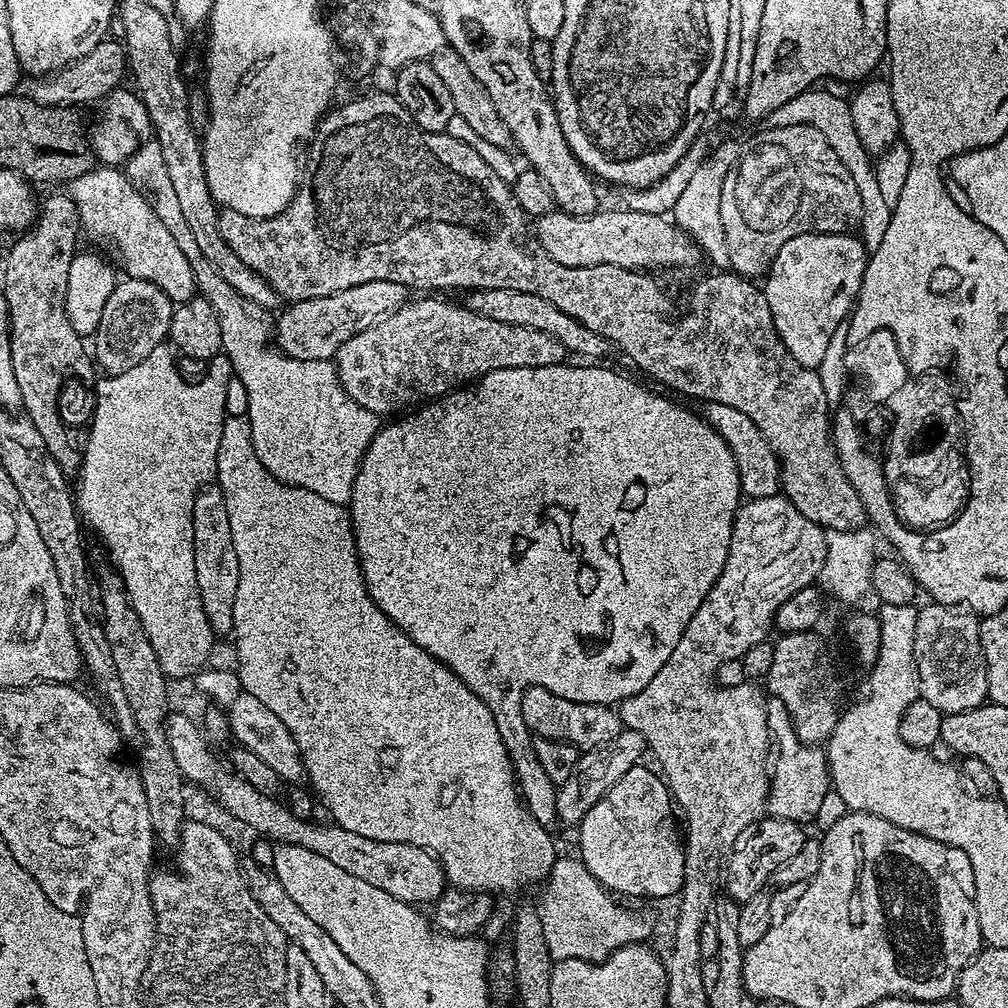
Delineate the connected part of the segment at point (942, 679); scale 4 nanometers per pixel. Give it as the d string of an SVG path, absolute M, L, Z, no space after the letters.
M928 602L916 614L914 626L914 662L920 683L920 699L930 702L945 714L974 710L988 700L988 667L980 641L980 620L975 612L960 606Z

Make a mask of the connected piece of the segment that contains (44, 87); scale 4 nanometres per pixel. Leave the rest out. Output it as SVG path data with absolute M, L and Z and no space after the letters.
M105 38L98 42L98 46L94 46L94 50L90 50L90 54L86 54L82 58L78 58L73 64L68 64L64 68L60 68L57 72L49 72L44 75L36 74L31 77L32 80L26 89L26 95L29 100L38 102L44 108L46 106L54 106L55 108L66 108L69 106L81 106L80 104L88 104L99 102L112 92L121 83L120 80L126 76L126 48L119 39Z

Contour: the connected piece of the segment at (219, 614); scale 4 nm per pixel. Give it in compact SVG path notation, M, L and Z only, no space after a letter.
M210 486L203 489L196 496L192 526L195 578L202 598L203 613L211 624L213 635L217 637L229 635L233 628L233 600L238 588L239 565L224 496L217 487Z

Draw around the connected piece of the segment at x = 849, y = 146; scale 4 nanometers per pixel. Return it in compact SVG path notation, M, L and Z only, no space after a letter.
M813 86L807 88L802 94L790 98L789 102L782 102L784 112L773 112L776 114L776 128L778 126L794 126L795 124L805 124L814 126L826 142L830 142L830 150L838 154L838 159L842 161L842 166L850 170L850 178L854 178L854 186L858 186L858 198L862 200L862 218L858 229L862 237L865 248L869 253L878 250L878 245L882 243L882 237L886 234L886 226L890 226L892 208L885 203L882 198L881 189L875 178L876 166L873 157L862 146L858 139L858 130L854 130L854 118L850 114L850 103L840 96L835 96L832 92L823 92L823 87Z

